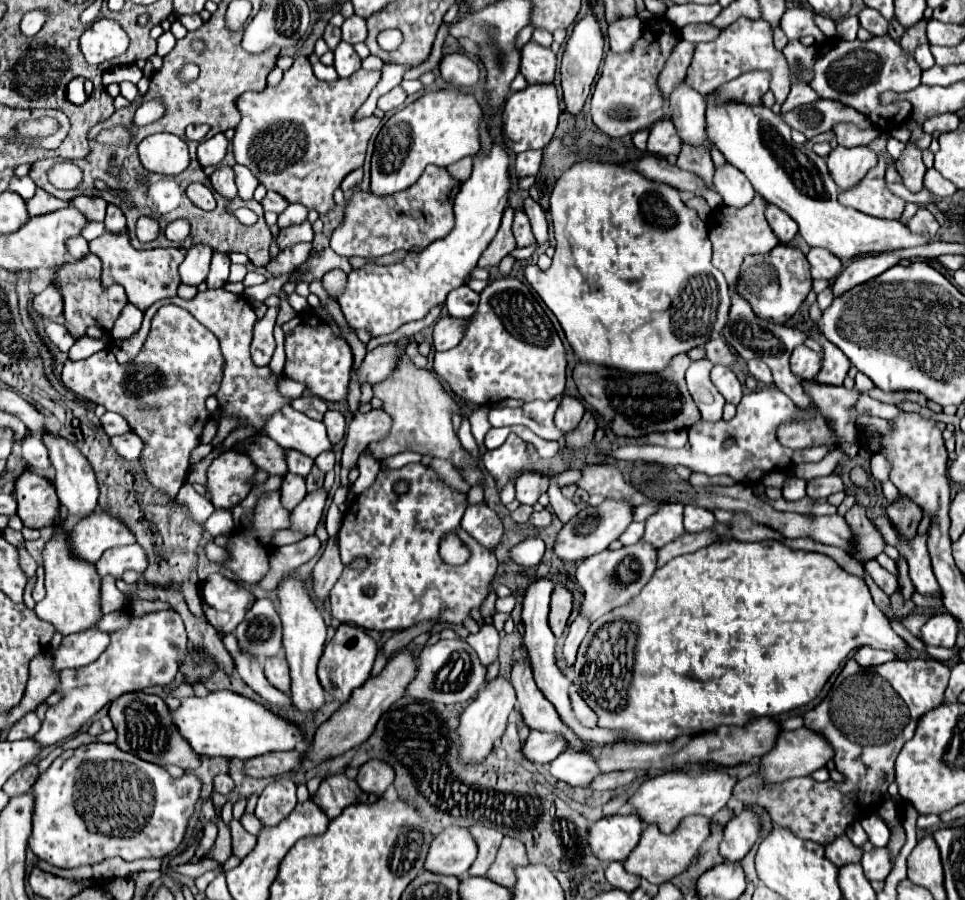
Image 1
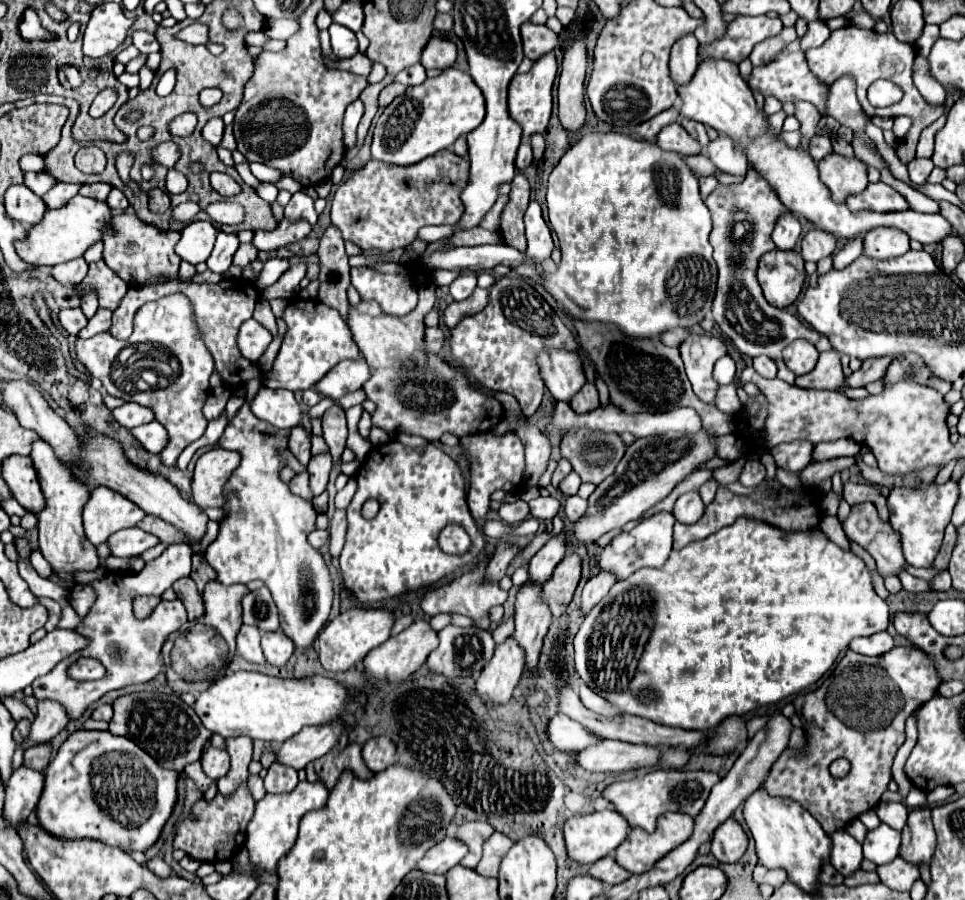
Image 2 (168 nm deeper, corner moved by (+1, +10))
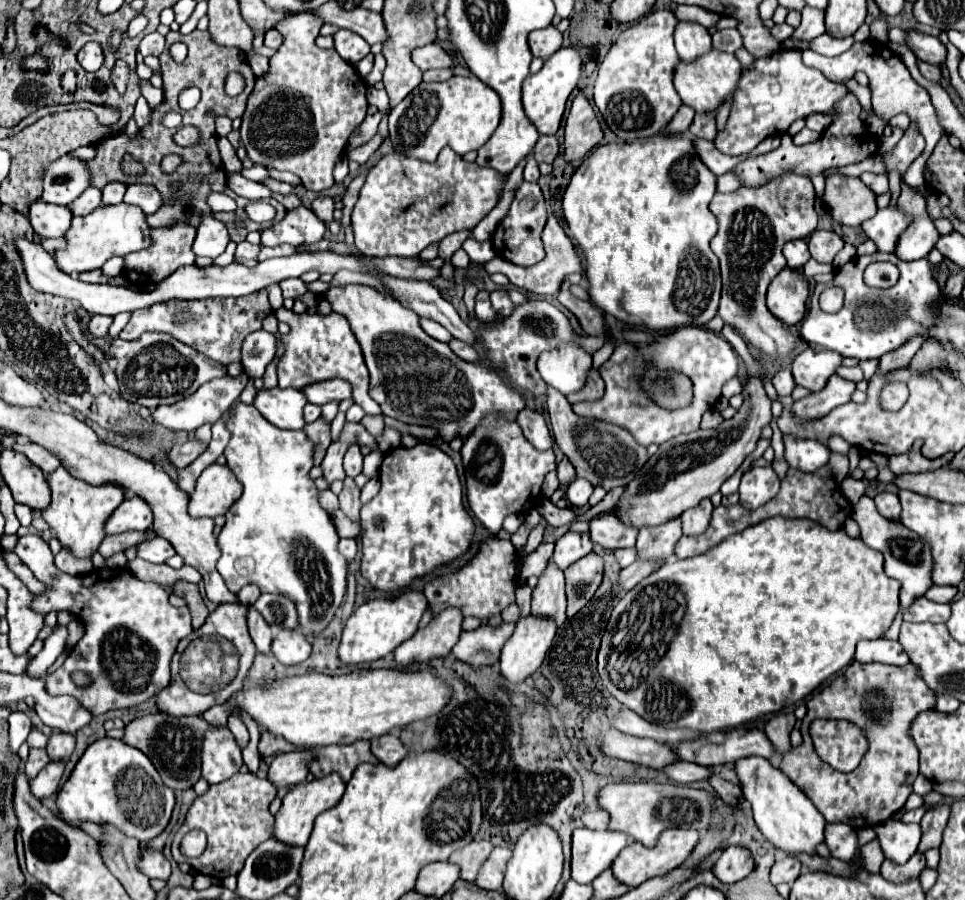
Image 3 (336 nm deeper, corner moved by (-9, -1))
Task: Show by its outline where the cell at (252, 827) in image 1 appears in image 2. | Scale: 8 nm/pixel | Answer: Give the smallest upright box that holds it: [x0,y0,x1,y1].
[248,776,266,802]

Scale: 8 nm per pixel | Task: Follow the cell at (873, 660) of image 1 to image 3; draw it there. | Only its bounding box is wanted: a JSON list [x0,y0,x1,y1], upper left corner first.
[856,639,908,665]

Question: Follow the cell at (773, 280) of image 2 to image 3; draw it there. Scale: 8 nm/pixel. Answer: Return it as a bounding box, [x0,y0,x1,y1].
[766,269,808,325]

